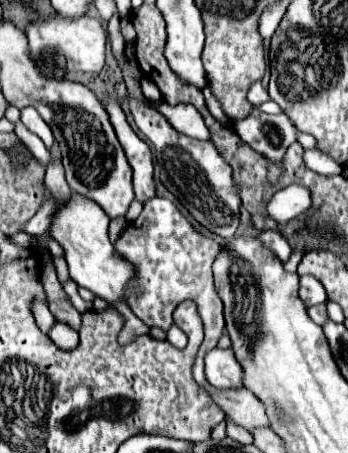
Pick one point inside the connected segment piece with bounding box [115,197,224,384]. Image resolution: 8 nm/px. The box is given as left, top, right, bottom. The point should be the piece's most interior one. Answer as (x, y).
(173, 262)

